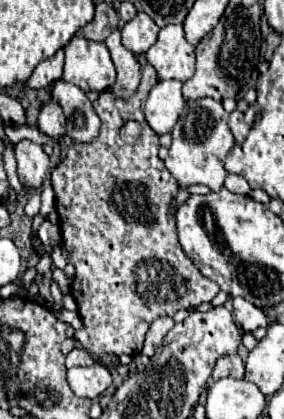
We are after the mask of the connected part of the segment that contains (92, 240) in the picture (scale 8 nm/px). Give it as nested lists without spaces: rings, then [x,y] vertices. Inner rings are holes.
[[[145,61],[141,65],[141,83],[137,91],[129,99],[119,99],[111,91],[101,91],[99,99],[93,103],[95,113],[101,119],[101,133],[93,143],[73,143],[65,155],[65,159],[53,169],[51,183],[55,189],[57,213],[59,213],[59,227],[63,237],[63,247],[69,253],[69,263],[75,267],[77,275],[71,283],[71,295],[77,301],[79,315],[83,327],[75,331],[75,339],[87,349],[89,353],[103,357],[103,355],[135,355],[143,347],[143,337],[157,317],[175,315],[179,309],[197,307],[201,303],[213,301],[215,295],[221,291],[217,283],[203,277],[193,261],[181,251],[177,241],[177,181],[169,175],[165,163],[157,157],[159,135],[147,125],[143,115],[143,101],[149,95],[151,85],[157,83],[157,71]],[[135,119],[141,123],[141,139],[135,145],[127,145],[119,137],[119,127]]]

